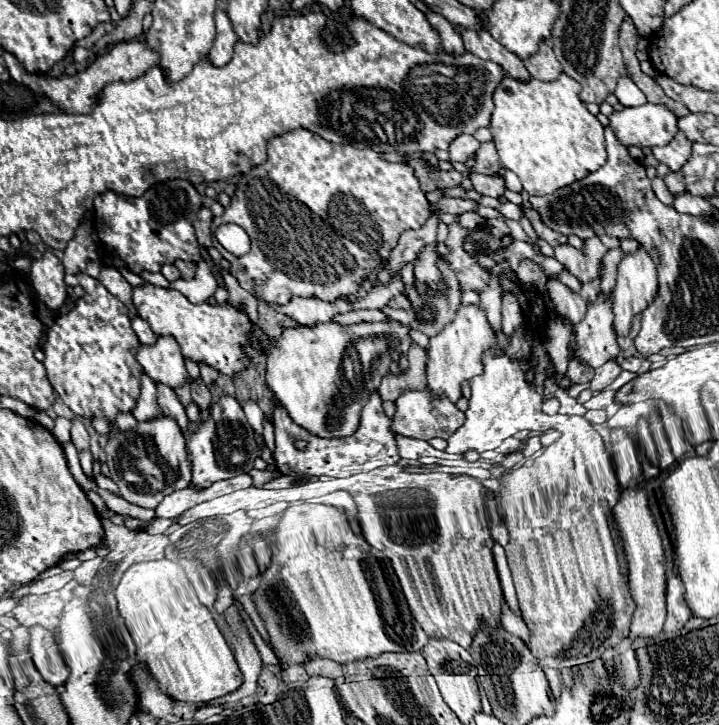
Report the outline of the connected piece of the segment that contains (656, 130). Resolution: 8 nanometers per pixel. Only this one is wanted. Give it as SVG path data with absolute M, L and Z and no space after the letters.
M646 103L642 107L614 111L610 117L610 127L626 147L656 147L668 145L674 139L680 131L676 121L678 117L666 105Z

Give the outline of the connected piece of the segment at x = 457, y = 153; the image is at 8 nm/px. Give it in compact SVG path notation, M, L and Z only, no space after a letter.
M458 135L452 143L450 143L450 161L460 161L466 163L468 159L474 157L474 153L478 151L480 143L472 137L472 135Z

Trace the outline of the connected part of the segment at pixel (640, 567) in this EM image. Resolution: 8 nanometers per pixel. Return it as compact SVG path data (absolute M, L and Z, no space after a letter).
M642 487L624 489L620 495L618 505L614 507L614 519L620 529L620 537L624 541L624 553L628 559L628 587L630 595L636 603L636 611L632 617L630 637L634 639L648 639L652 635L658 635L664 625L666 617L666 581L664 581L664 549L662 541L656 529L656 523L652 519L652 513L648 509L648 499Z

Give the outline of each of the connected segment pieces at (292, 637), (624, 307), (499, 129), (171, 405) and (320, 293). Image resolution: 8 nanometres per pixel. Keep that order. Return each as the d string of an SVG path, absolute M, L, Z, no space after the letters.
M298 503L286 509L276 527L276 549L272 541L272 563L262 573L260 587L252 593L252 601L268 629L270 645L282 669L304 665L314 657L346 665L366 657L378 657L386 651L422 651L428 643L428 635L416 621L412 623L410 607L390 559L384 557L382 551L368 547L366 539L350 529L344 511L332 505Z
M638 249L632 255L624 255L620 265L618 265L618 279L616 287L612 291L612 313L614 313L614 331L620 337L628 337L632 329L632 317L642 313L656 297L658 291L658 279L656 279L656 265L652 257L644 251Z
M562 73L556 81L522 83L504 77L494 91L490 131L504 169L514 171L530 195L550 195L606 163L604 127L578 97L580 83Z
M158 383L156 387L158 387L158 405L160 405L162 413L168 415L170 419L176 419L178 427L186 433L186 431L188 431L188 429L186 429L186 427L188 427L188 417L186 417L186 411L184 411L182 403L180 403L178 397L176 397L176 393L174 393L170 387L162 385L162 383Z
M296 129L268 141L266 163L242 175L230 207L224 209L222 217L214 217L212 231L222 223L240 225L252 241L252 249L246 255L236 257L228 253L216 239L214 247L230 261L230 273L248 293L268 303L286 305L294 295L336 301L356 293L372 269L386 261L400 233L404 229L420 229L428 217L428 201L412 167L388 163L372 149L336 145L306 129Z

